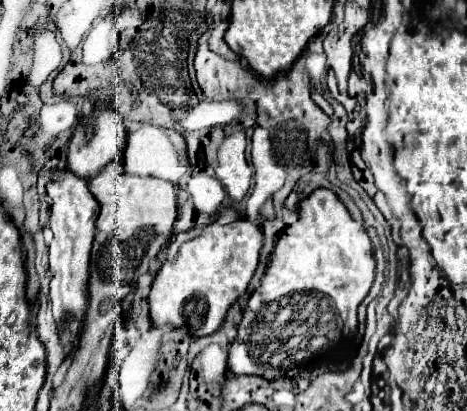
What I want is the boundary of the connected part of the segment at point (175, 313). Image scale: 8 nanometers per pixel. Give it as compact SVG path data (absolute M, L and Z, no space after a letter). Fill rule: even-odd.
M237 219L229 225L207 225L199 237L185 241L177 255L169 257L155 275L147 297L153 325L159 327L171 323L183 327L193 309L193 335L215 333L221 327L227 309L245 293L257 269L261 247L263 231L247 219Z

